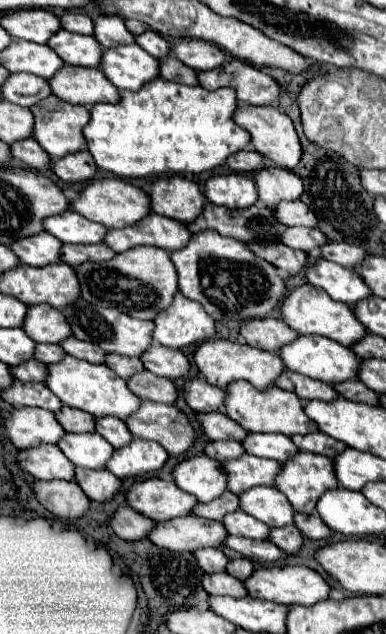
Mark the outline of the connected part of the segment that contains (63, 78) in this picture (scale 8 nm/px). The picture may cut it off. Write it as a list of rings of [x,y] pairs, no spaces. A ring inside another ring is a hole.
[[[63,66],[55,78],[49,80],[51,90],[61,100],[69,104],[83,104],[87,108],[107,102],[121,102],[119,88],[99,68],[81,68],[81,66]]]

